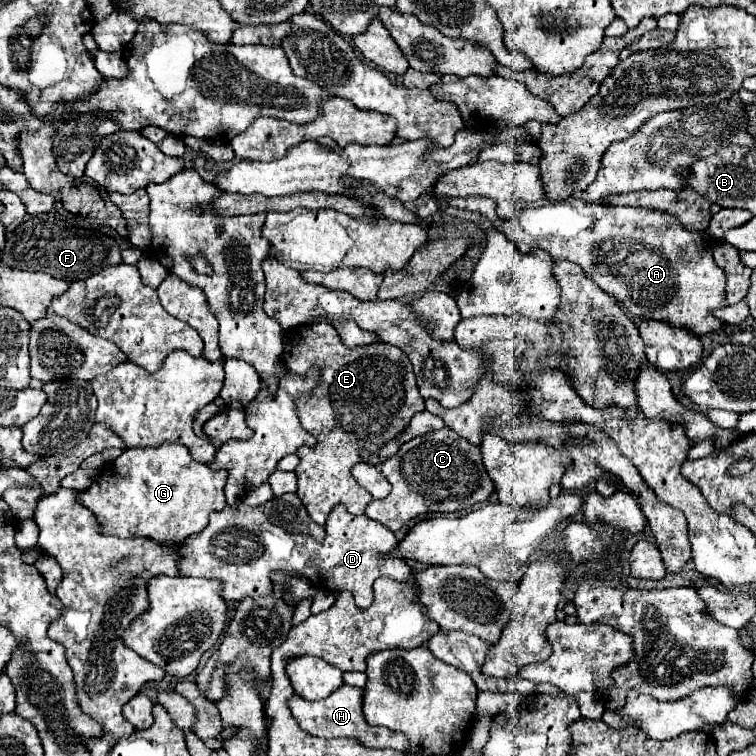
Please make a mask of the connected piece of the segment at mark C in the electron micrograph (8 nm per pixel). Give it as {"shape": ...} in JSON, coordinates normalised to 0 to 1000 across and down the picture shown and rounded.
{"shape":[[[587,565],[563,578],[553,578],[542,586],[534,586],[529,599],[516,610],[503,615],[508,631],[519,642],[519,652],[503,663],[492,663],[484,673],[484,684],[503,689],[516,702],[526,702],[540,694],[556,679],[569,676],[614,676],[624,668],[640,665],[651,649],[653,639],[646,631],[635,594],[616,581],[606,578],[598,567]]]}

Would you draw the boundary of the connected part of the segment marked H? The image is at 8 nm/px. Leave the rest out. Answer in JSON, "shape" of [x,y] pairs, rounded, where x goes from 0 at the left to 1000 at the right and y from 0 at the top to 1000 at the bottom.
{"shape":[[[452,906],[447,909],[439,919],[434,919],[431,925],[423,927],[405,927],[397,919],[386,919],[381,925],[381,935],[389,943],[392,956],[407,967],[410,972],[418,975],[429,975],[429,978],[442,978],[442,975],[463,975],[471,978],[474,983],[489,988],[489,991],[526,991],[532,996],[540,993],[540,978],[534,970],[524,970],[524,967],[495,967],[495,962],[489,962],[481,954],[479,946],[479,911],[468,911],[463,906]]]}

